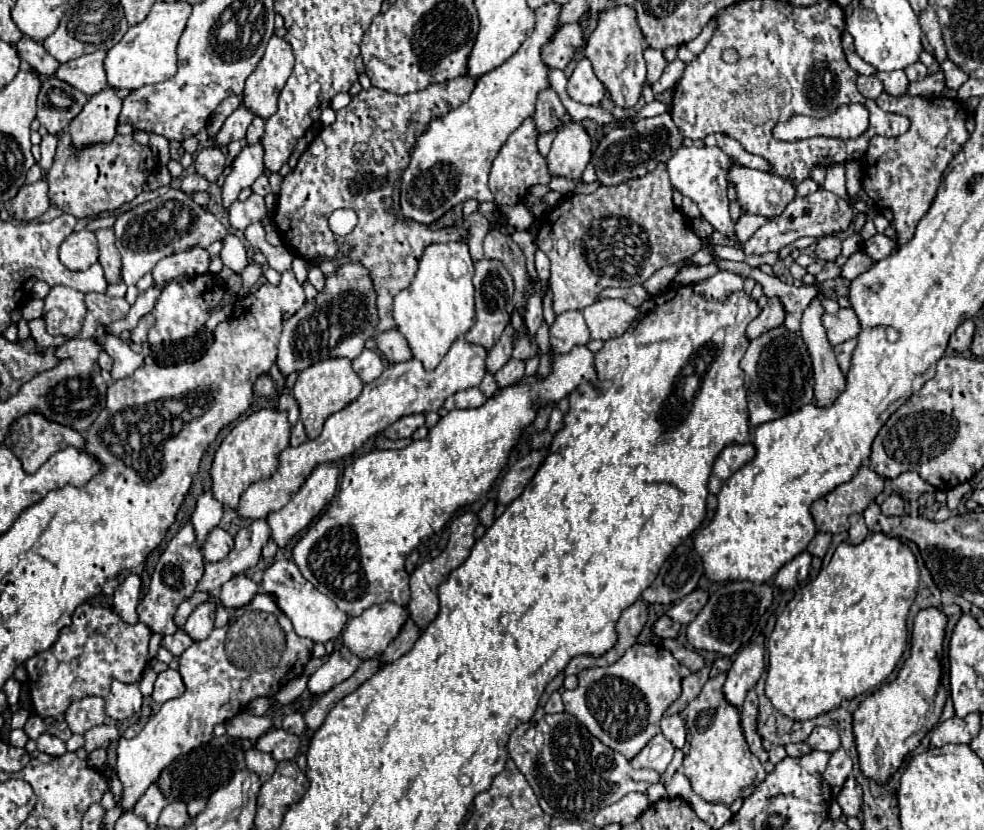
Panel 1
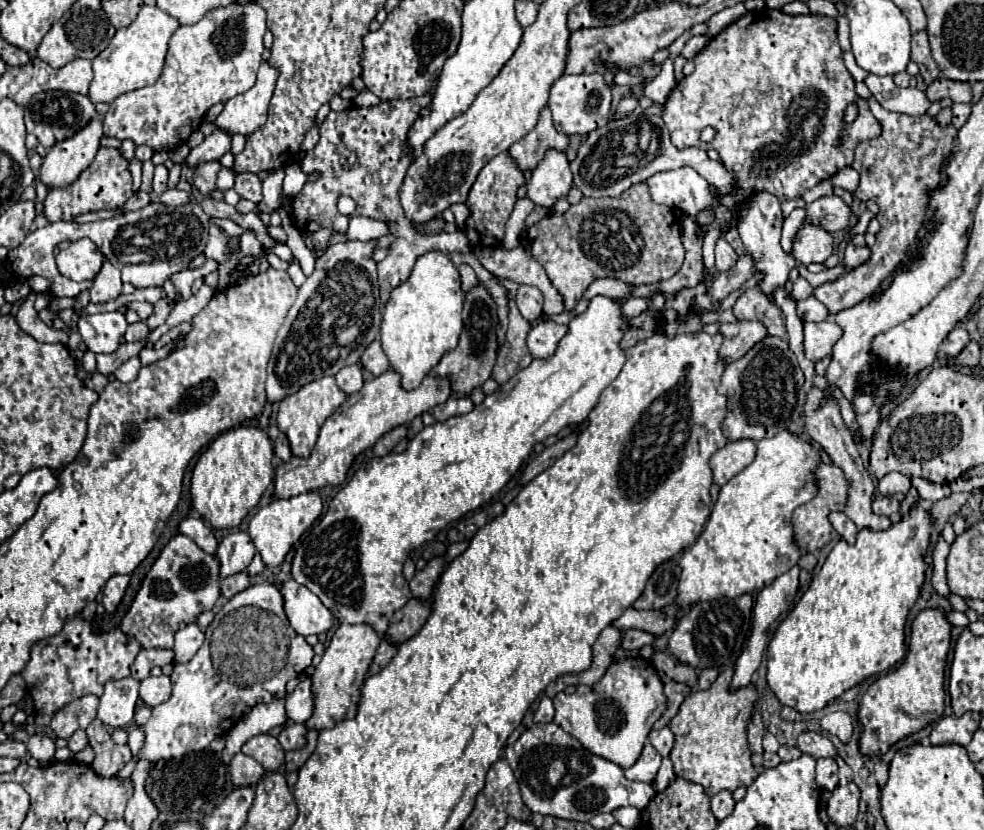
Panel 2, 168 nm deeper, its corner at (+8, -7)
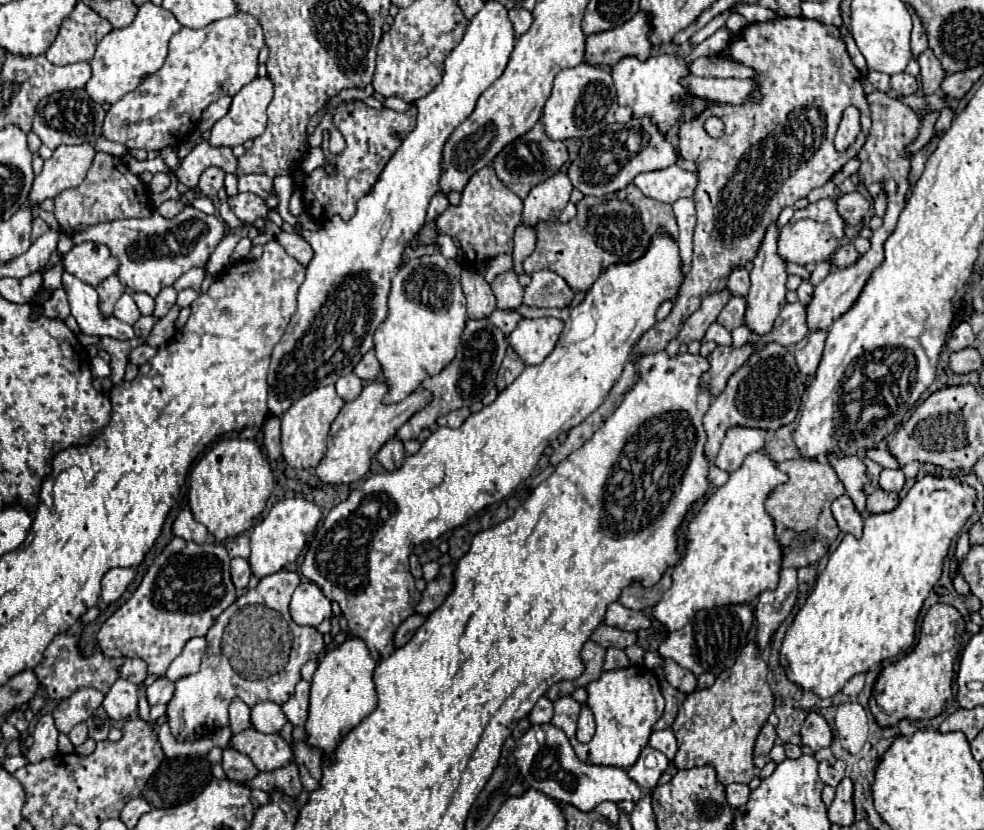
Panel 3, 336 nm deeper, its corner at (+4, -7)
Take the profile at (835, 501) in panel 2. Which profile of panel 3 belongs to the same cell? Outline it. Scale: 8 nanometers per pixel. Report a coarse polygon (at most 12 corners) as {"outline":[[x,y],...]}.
{"outline":[[827,462],[777,464],[765,500],[783,568],[817,564],[839,528],[845,492]]}

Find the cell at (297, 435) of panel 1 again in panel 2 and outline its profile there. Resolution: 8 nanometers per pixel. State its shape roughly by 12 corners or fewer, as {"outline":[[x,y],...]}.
{"outline":[[277,426],[269,428],[275,454],[283,462],[293,456],[287,436]]}

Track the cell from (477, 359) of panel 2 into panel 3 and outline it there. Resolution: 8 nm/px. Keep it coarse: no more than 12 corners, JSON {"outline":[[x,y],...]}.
{"outline":[[467,320],[457,356],[421,388],[431,402],[395,434],[413,440],[495,386],[505,334]]}

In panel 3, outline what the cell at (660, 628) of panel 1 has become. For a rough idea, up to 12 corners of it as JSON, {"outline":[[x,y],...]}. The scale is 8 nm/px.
{"outline":[[607,624],[591,632],[603,648],[627,648],[635,634]]}

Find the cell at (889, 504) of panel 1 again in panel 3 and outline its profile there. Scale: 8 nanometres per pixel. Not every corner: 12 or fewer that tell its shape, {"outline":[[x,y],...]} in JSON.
{"outline":[[877,488],[867,496],[867,510],[887,512],[899,504],[897,492]]}

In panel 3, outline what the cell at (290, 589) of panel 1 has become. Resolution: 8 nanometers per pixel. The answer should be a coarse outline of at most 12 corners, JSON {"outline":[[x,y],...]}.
{"outline":[[305,580],[293,592],[289,612],[299,626],[331,618],[331,602]]}

